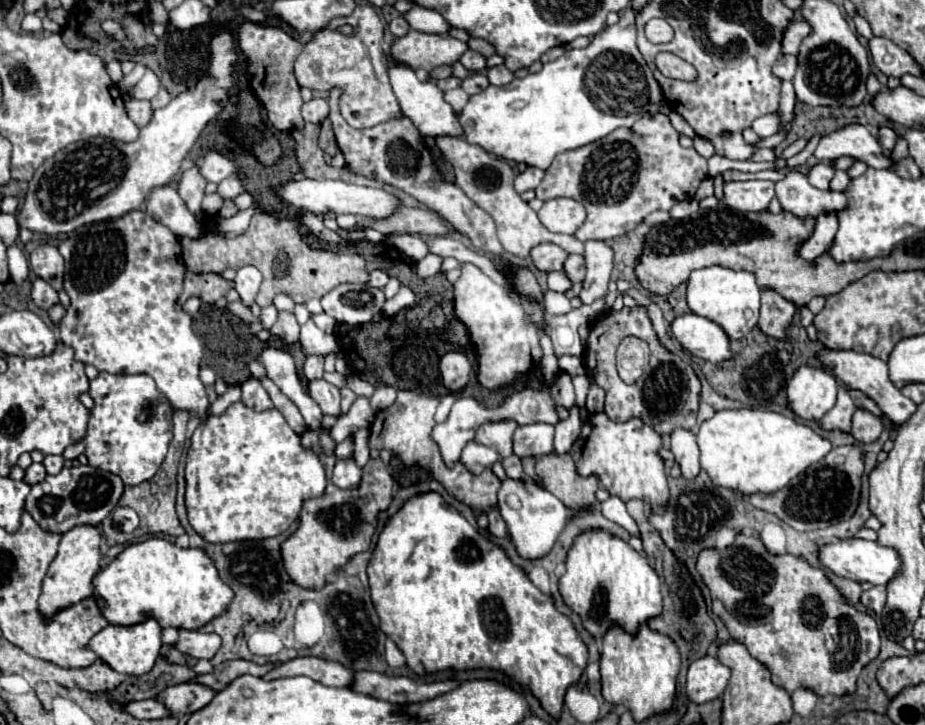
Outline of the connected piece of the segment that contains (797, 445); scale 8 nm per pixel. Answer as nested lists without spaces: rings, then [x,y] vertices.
[[[751,408],[717,412],[697,430],[697,444],[701,448],[701,468],[713,478],[713,482],[745,496],[781,490],[789,480],[819,462],[833,448],[825,436],[795,418]]]

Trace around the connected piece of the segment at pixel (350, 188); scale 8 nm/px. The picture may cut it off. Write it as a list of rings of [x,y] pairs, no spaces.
[[[305,178],[301,182],[289,182],[277,190],[277,194],[293,208],[297,210],[307,210],[313,214],[325,214],[325,212],[335,212],[335,214],[355,214],[361,218],[373,218],[373,220],[385,220],[391,214],[397,212],[401,206],[401,200],[385,192],[381,188],[367,188],[367,186],[355,186],[347,184],[343,180],[311,180]]]

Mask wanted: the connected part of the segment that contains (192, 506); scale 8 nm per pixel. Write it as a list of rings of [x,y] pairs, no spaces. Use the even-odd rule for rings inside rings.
[[[243,402],[231,404],[219,416],[207,416],[191,436],[185,466],[185,506],[189,524],[207,542],[257,540],[285,532],[297,518],[305,500],[319,498],[325,492],[325,466],[313,450],[301,446],[283,414],[277,408],[257,412]]]

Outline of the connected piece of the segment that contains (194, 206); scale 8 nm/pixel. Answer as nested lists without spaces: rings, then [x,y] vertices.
[[[193,166],[183,172],[177,190],[191,212],[201,212],[201,200],[205,194],[205,186],[207,186],[207,180],[201,176],[199,166]]]

